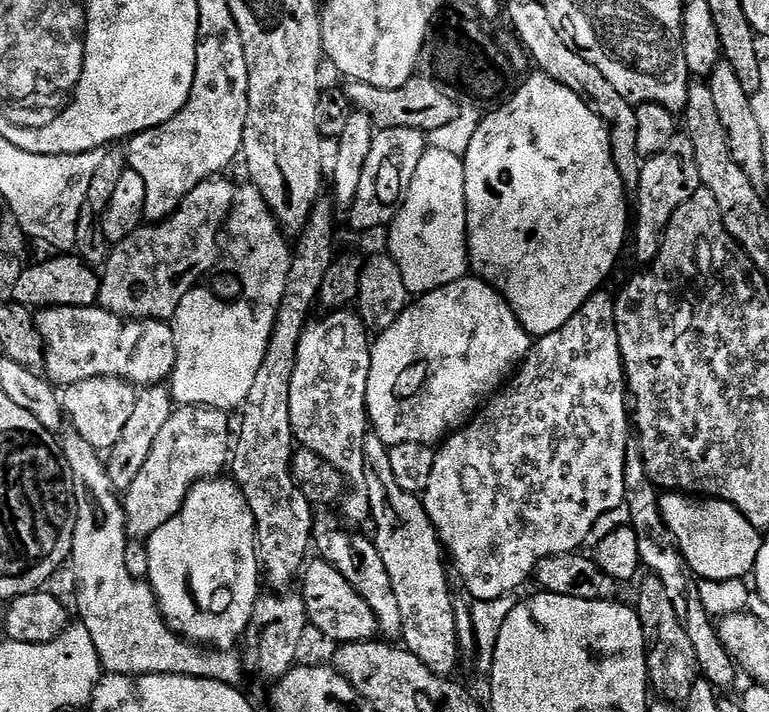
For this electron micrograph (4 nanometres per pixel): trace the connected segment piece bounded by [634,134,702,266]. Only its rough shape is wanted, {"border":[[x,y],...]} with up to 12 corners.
{"border":[[687,134],[644,160],[634,194],[636,260],[701,187]]}

